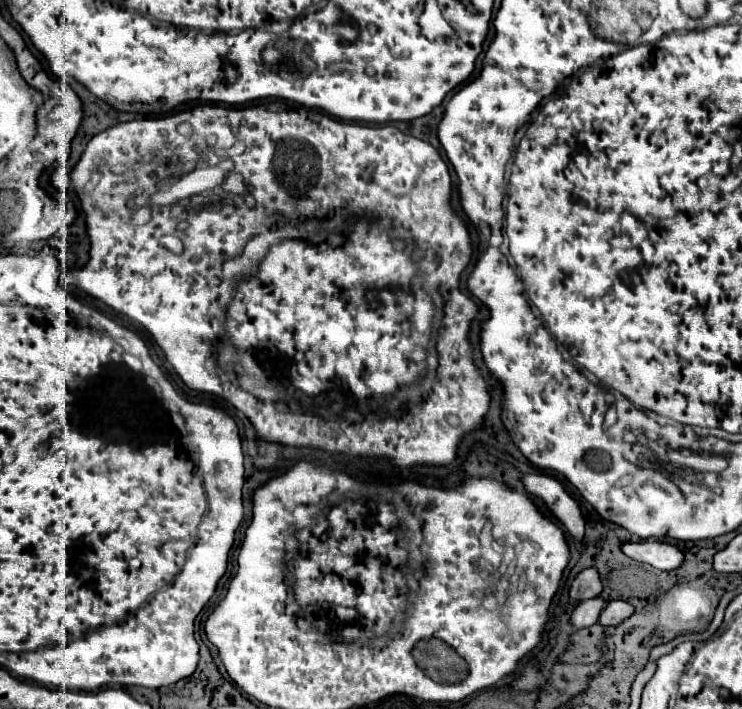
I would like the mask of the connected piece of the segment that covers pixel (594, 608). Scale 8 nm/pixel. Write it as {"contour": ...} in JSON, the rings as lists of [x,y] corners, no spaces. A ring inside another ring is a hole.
{"contour":[[[595,597],[595,599],[583,601],[583,603],[573,611],[573,617],[571,617],[573,625],[575,625],[577,629],[595,625],[597,619],[599,619],[599,615],[601,615],[601,611],[605,609],[605,603],[607,603],[607,599],[603,599],[603,597]]]}

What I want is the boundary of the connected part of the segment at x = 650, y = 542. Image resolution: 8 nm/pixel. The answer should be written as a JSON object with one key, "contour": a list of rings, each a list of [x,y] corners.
{"contour":[[[647,539],[639,543],[625,543],[623,553],[639,563],[651,565],[661,571],[673,571],[683,563],[683,553],[677,545],[659,539]]]}

